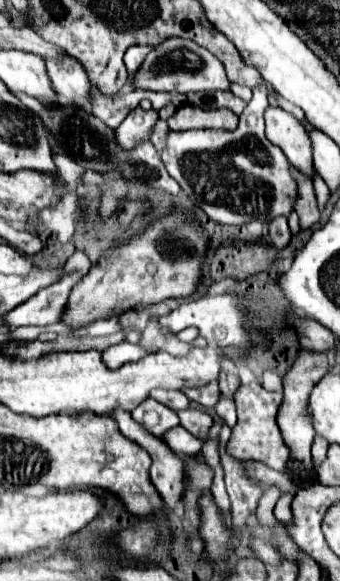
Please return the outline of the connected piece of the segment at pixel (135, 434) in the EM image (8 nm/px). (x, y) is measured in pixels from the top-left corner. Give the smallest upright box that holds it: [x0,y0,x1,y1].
[114,410,184,508]

